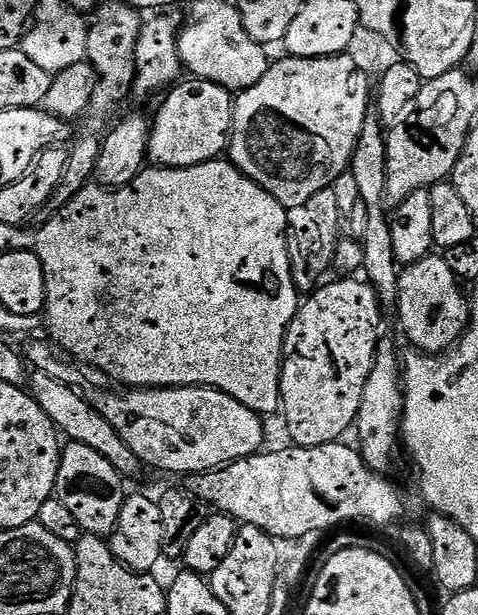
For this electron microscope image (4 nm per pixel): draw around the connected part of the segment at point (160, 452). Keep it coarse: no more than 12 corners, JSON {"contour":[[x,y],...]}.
{"contour":[[29,343],[149,470],[209,473],[265,448],[265,418],[221,389],[104,389]]}

